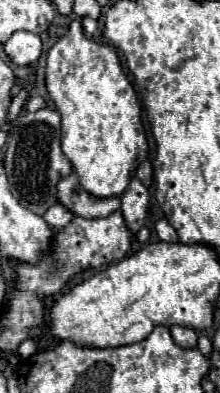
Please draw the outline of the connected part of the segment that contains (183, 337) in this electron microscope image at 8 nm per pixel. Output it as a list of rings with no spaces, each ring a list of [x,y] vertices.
[[[171,326],[171,336],[181,348],[195,348],[197,346],[197,332],[185,326]]]

